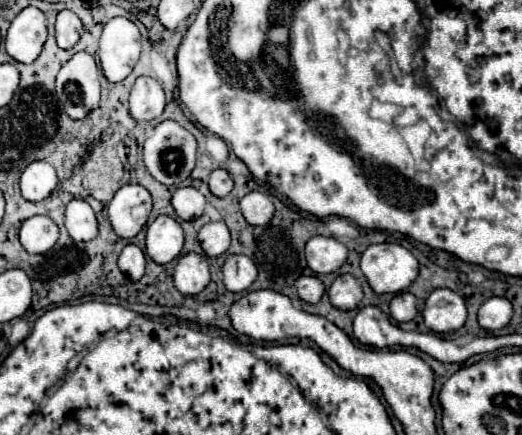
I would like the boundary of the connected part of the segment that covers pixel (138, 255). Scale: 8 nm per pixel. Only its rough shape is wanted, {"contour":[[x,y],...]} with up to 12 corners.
{"contour":[[126,244],[118,266],[128,278],[140,280],[146,266],[144,252]]}

